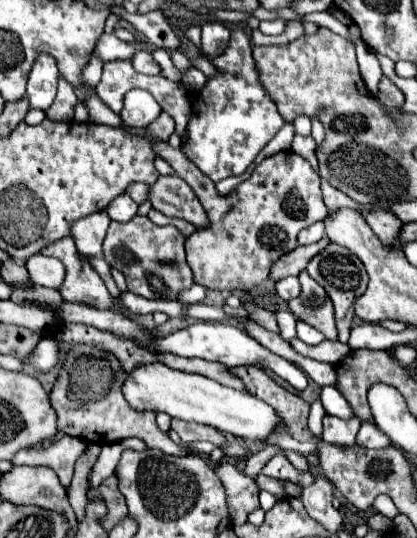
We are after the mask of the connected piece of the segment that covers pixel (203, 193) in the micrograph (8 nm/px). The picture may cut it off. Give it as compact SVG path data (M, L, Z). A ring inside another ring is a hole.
M156 142L158 156L162 156L174 170L176 174L194 190L198 196L200 204L206 210L208 216L208 226L198 228L194 234L186 238L186 260L194 272L194 282L202 284L206 288L214 290L252 290L266 282L270 278L270 268L280 256L292 252L298 246L298 232L318 220L322 220L328 214L328 208L322 200L322 190L320 190L320 176L312 170L310 162L304 160L296 152L278 152L264 162L260 162L252 176L242 182L236 190L232 190L228 196L218 196L214 182L200 172L198 166L194 166L182 150L170 148L168 144Z

